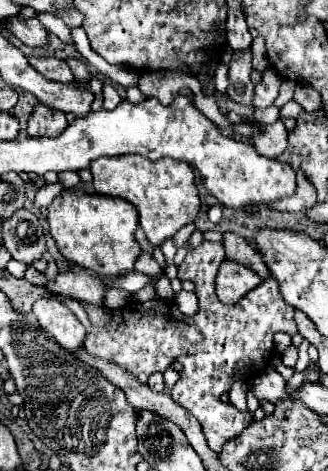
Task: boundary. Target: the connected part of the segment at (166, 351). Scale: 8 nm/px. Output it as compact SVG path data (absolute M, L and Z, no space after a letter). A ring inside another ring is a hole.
M204 240L198 248L190 250L184 262L178 266L178 278L181 281L192 280L196 286L194 292L198 296L200 308L196 316L172 316L166 310L174 310L174 304L168 304L164 300L148 300L144 304L130 302L124 310L136 312L126 314L124 310L114 310L112 322L104 328L96 328L90 324L78 300L58 296L58 300L68 304L68 308L84 324L86 350L98 358L106 358L116 362L118 366L124 366L140 382L147 383L151 374L164 372L172 362L182 362L182 378L174 384L170 394L182 408L188 410L188 414L192 414L202 424L208 446L214 452L222 450L224 444L230 438L238 436L246 426L250 426L254 418L250 410L238 410L232 404L226 404L226 408L218 408L216 404L222 402L222 394L230 390L238 376L242 376L248 368L254 368L254 360L270 360L276 332L298 332L294 322L296 308L282 298L278 282L272 278L264 280L250 292L250 296L242 298L238 304L222 304L214 292L214 278L222 260L224 246ZM140 308L150 308L150 312L140 312Z

